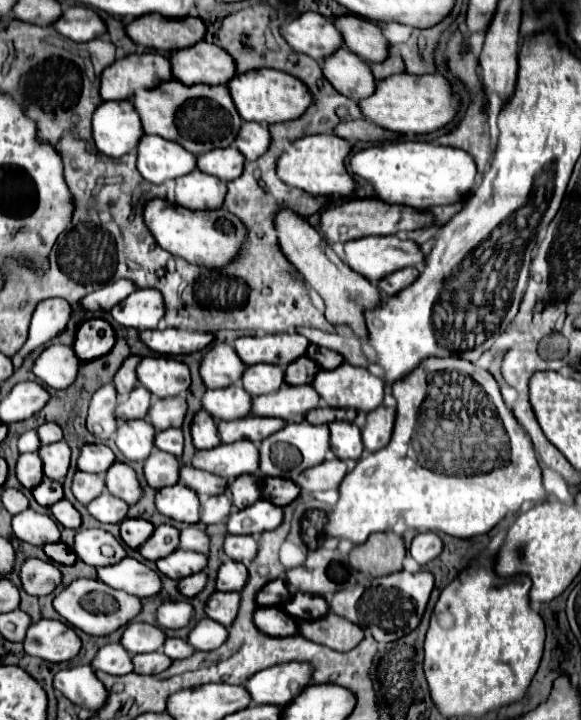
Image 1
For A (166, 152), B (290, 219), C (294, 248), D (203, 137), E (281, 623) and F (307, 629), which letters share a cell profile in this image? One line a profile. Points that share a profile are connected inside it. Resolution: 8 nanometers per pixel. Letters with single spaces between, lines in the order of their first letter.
A
B C
D
E
F

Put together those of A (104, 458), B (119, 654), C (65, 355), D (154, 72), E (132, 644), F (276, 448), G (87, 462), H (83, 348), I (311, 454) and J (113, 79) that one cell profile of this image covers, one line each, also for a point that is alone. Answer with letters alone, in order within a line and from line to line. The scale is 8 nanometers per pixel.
A G
B
C
D J
E
F I
H

